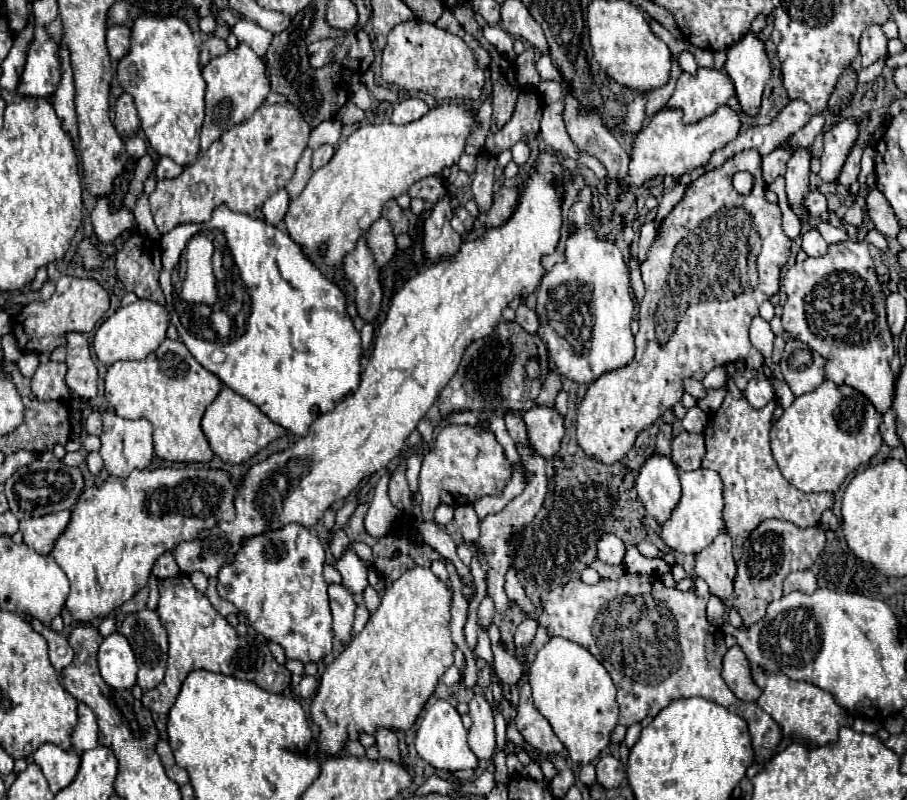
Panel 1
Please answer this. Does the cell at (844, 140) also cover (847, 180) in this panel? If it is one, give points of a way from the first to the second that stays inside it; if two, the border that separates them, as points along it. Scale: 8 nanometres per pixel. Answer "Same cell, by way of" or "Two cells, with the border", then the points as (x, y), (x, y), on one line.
Two cells, with the border (837, 181), (840, 172), (842, 171), (842, 168), (844, 167), (844, 164), (846, 163), (848, 156), (850, 155), (851, 149), (856, 144)

